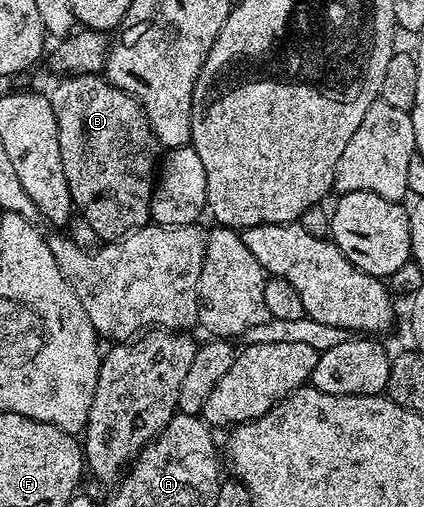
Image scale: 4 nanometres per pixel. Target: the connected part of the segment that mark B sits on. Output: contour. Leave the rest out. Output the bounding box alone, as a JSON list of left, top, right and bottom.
[49,74,161,241]

